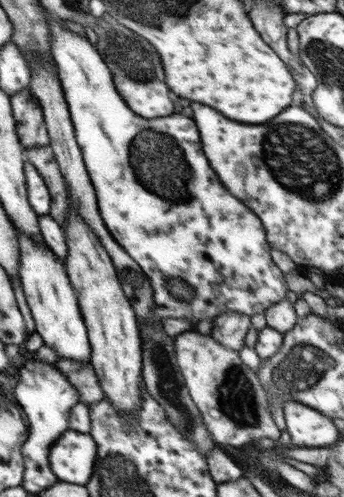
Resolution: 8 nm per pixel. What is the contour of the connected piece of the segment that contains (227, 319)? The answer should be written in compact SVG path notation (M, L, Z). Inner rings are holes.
M225 312L212 320L212 326L211 336L221 341L221 346L240 351L252 322L249 316L241 315L239 312Z

